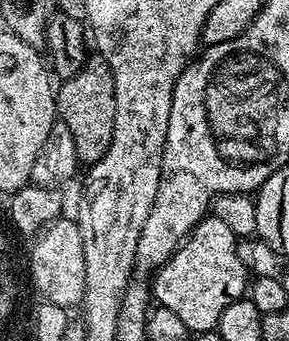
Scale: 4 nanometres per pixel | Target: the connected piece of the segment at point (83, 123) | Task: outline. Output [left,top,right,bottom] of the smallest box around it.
[56,57,115,164]

